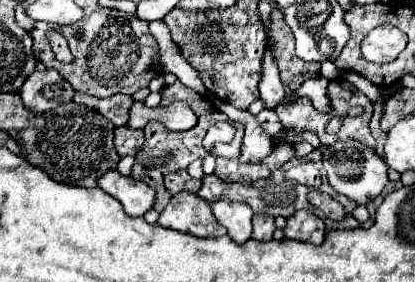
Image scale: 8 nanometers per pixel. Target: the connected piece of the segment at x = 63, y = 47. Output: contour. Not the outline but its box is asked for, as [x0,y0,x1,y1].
[47,31,73,61]

